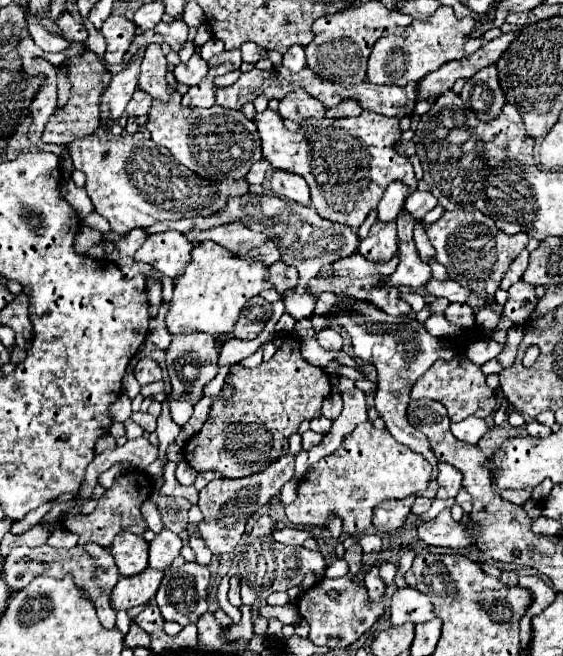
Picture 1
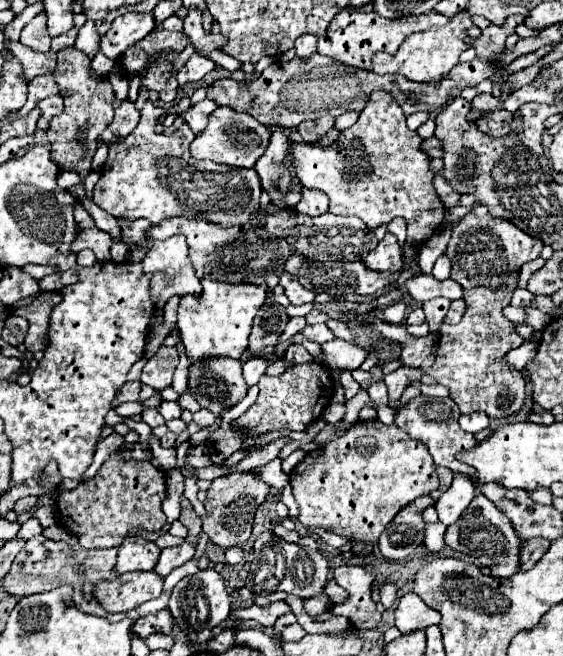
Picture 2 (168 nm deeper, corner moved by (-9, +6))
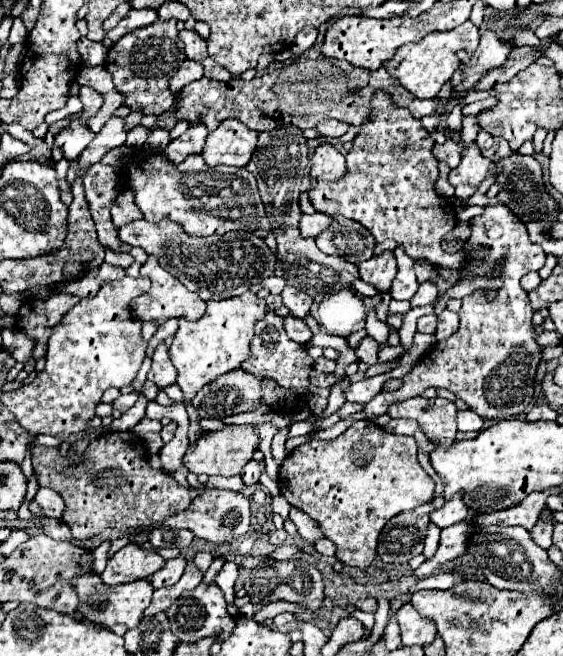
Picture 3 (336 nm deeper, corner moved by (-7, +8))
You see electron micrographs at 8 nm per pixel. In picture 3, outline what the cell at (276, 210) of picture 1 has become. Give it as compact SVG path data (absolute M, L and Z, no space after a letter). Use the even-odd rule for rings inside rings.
M334 220L334 224L318 236L316 244L322 252L340 256L350 264L358 264L360 260L372 258L376 246L372 234L352 220L342 220L342 224Z

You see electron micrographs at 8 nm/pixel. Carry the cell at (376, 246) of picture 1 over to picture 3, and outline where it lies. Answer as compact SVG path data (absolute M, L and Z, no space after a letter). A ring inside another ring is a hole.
M384 252L380 256L372 256L370 260L364 260L358 264L360 280L366 284L372 284L380 294L390 290L390 284L396 276L396 260L392 252Z

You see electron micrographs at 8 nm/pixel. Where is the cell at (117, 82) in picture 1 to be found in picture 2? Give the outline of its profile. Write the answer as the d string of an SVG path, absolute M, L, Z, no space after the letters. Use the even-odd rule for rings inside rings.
M130 98L122 100L120 106L114 110L112 124L102 132L100 140L108 144L108 142L118 142L126 138L136 128L138 118L140 118L140 110L136 108L136 104Z

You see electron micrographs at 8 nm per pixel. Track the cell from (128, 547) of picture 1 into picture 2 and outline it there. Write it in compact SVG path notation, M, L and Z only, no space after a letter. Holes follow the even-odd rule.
M128 536L118 548L116 572L124 574L132 570L154 570L158 556L160 556L160 548L154 542L142 536Z

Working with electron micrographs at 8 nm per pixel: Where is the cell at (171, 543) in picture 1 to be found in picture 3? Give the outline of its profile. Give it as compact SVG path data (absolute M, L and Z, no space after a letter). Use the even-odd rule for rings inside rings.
M182 556L174 558L174 560L168 560L168 562L166 562L166 566L164 566L162 570L158 570L158 572L150 578L152 586L154 586L154 588L174 586L174 584L180 580L180 576L182 576L184 566L186 566L186 560L184 560Z

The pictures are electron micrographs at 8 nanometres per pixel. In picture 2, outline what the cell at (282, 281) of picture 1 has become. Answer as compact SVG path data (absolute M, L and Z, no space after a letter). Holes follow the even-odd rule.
M284 272L284 274L280 276L280 286L284 288L288 300L290 300L292 304L296 304L296 306L314 300L314 292L310 292L308 288L304 288L304 286L298 282L298 278L296 278L294 274L290 274L290 272Z

